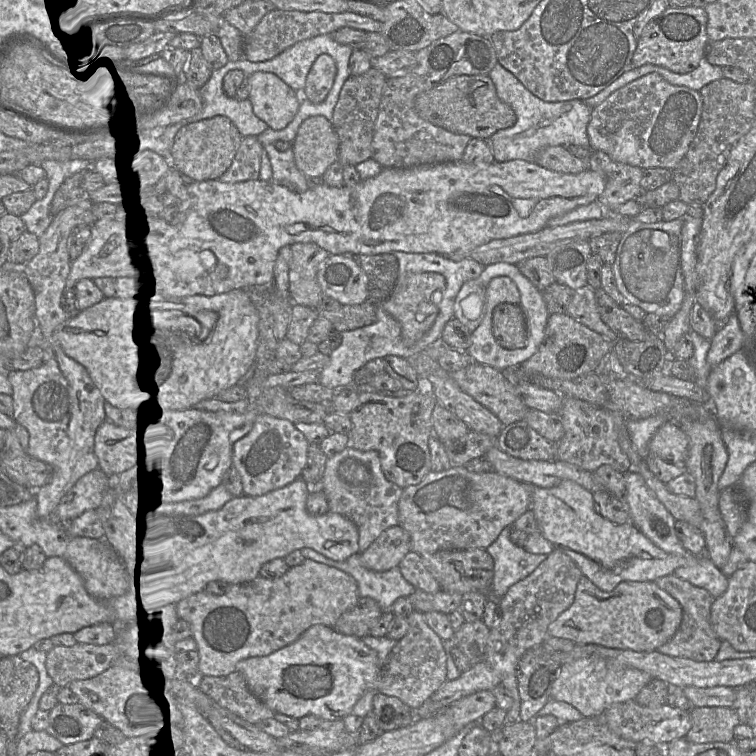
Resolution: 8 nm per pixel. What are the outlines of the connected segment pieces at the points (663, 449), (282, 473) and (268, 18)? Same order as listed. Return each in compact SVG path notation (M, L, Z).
M668 421L655 432L648 444L650 453L671 464L685 464L689 438L676 422Z
M259 414L251 431L232 448L232 466L241 477L243 495L260 496L300 478L307 462L309 444L289 420Z
M274 9L260 20L250 34L244 36L243 57L251 62L267 61L299 41L323 34L330 34L343 27L354 28L365 32L380 32L382 23L350 11L333 14L319 11L302 12L297 10Z

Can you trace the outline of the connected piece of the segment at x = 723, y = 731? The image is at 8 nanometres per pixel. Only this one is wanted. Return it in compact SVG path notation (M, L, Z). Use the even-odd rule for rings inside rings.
M693 707L692 727L686 739L693 743L731 742L734 728L740 724L732 707Z

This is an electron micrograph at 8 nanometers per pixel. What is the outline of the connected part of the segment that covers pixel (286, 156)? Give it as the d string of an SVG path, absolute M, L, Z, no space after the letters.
M270 143L264 146L264 150L271 163L274 182L289 185L298 193L309 189L308 178L296 166L292 147L281 152Z

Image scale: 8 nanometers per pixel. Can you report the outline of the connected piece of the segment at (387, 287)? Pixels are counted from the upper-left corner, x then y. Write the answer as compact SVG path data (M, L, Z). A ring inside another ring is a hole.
M393 253L354 256L367 276L367 302L381 305L398 279L398 260Z

